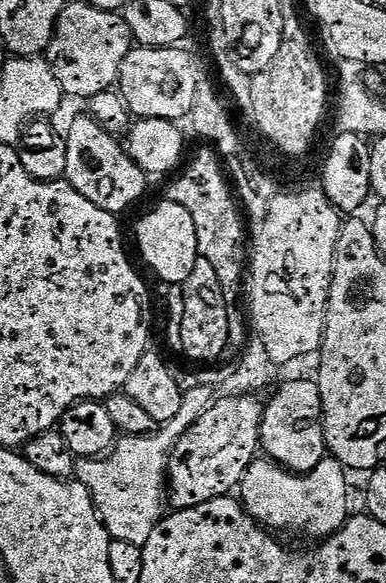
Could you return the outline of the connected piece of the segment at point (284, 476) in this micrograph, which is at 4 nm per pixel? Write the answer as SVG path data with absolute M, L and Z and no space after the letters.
M258 456L240 484L239 497L249 513L266 527L282 526L285 530L306 530L309 534L328 536L336 534L351 517L349 474L345 465L332 456L326 456L314 470L304 472Z

